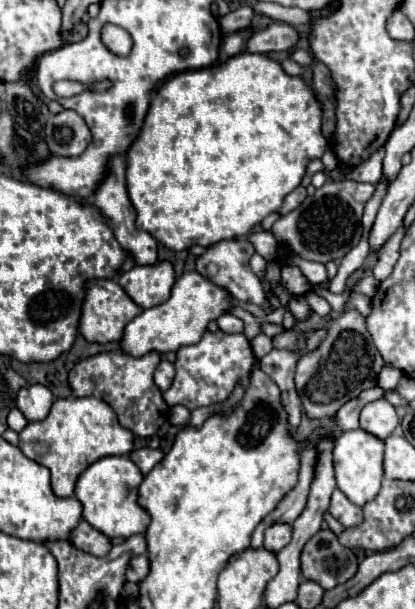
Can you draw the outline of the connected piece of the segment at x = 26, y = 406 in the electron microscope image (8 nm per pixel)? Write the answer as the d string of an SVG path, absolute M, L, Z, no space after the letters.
M30 385L20 389L18 399L16 399L16 407L24 413L24 417L28 421L42 421L50 407L52 407L54 395L50 393L48 387L44 385Z

